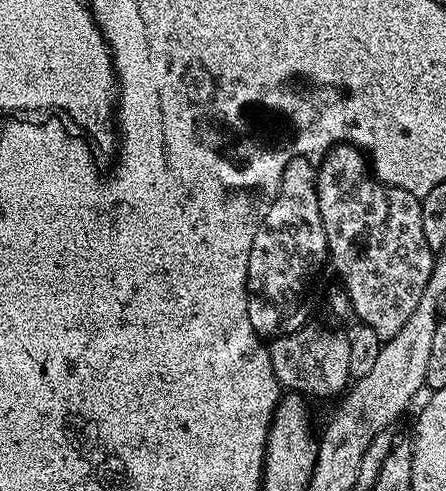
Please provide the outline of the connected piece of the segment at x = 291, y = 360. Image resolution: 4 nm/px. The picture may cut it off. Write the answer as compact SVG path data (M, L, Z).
M306 323L304 327L293 331L289 335L279 335L268 345L273 373L282 389L288 390L290 393L300 394L305 398L310 398L309 396L337 395L337 397L340 397L351 384L349 375L351 370L351 346L347 342L347 336L344 331L336 332L333 328L320 328L319 325L313 323Z

